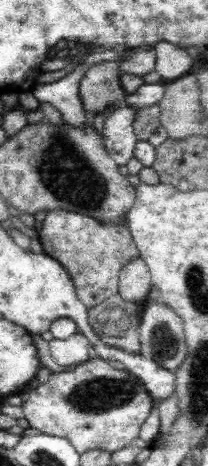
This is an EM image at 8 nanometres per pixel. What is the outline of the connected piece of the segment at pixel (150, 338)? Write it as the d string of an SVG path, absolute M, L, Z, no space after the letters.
M160 300L140 309L141 354L174 373L186 358L182 319Z

